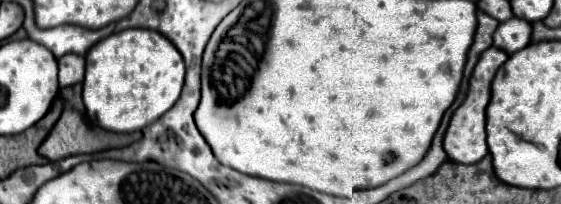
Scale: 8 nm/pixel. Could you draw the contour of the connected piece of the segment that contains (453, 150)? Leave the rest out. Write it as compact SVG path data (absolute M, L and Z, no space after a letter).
M494 46L488 48L480 56L480 62L476 64L474 74L470 78L468 96L466 96L464 104L454 112L454 116L450 120L450 126L446 130L446 136L444 136L444 150L450 156L450 160L454 160L458 164L474 164L474 162L480 162L488 154L488 146L486 146L486 106L488 106L490 96L492 96L490 84L492 84L494 74L498 72L498 68L506 60L508 60L508 54L504 50L494 48Z

